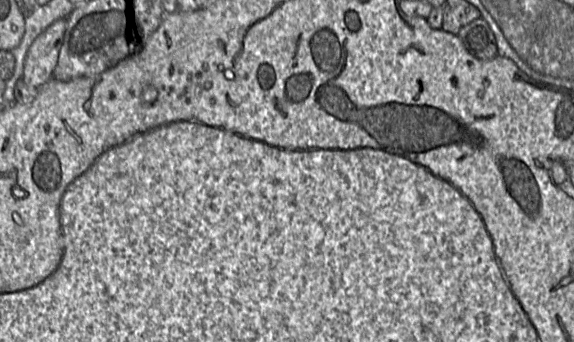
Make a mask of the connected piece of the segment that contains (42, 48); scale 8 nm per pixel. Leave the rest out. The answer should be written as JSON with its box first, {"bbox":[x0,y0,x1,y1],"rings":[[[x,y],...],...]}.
{"bbox":[22,18,66,88],"rings":[[[66,18],[58,19],[46,28],[30,45],[22,79],[27,85],[40,88],[53,74],[66,29]]]}

